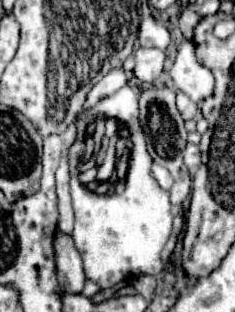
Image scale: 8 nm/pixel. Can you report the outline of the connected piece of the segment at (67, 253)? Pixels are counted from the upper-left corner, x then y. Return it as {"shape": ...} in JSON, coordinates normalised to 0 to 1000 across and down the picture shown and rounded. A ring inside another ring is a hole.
{"shape":[[[234,753],[234,824],[243,824],[243,888],[268,939],[345,939],[362,913],[362,869],[345,824],[294,753]]]}

